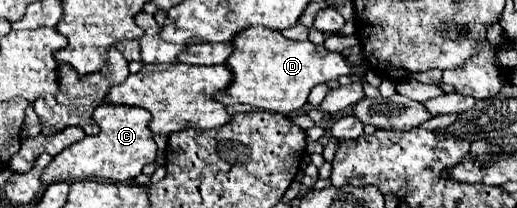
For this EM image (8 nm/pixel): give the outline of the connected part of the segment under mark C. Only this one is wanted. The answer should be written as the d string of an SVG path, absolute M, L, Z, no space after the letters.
M103 102L93 112L93 120L99 124L101 132L97 136L87 136L81 142L65 148L57 154L51 164L43 170L43 184L55 182L71 182L71 180L111 180L111 182L129 182L143 172L147 164L157 162L157 144L153 140L153 132L149 128L151 114L137 106L121 106Z

